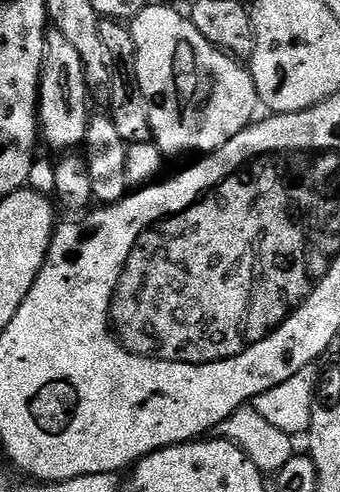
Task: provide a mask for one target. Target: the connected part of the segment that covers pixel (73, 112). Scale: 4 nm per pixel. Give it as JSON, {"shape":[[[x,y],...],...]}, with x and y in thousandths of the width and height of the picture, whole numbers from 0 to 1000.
{"shape":[[[147,57],[132,69],[132,110],[121,138],[115,175],[115,270],[156,303],[215,307],[250,285],[256,250],[268,236],[262,181],[250,161],[250,138],[232,104],[185,71],[185,63]]]}

